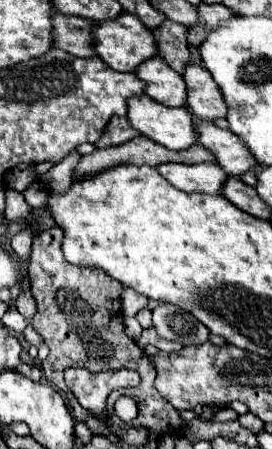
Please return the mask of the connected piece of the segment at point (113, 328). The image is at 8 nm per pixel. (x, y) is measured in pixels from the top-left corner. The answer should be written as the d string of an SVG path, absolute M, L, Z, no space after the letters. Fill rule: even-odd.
M59 226L39 232L33 238L33 252L29 262L31 292L37 302L33 328L37 330L37 334L43 336L45 344L51 350L47 360L43 362L47 380L61 392L65 392L67 400L71 400L73 394L63 380L63 368L67 366L79 366L91 372L133 368L143 378L143 370L153 370L153 366L145 352L123 332L119 300L121 282L109 278L109 274L99 268L69 264L63 256L61 244L63 230Z

